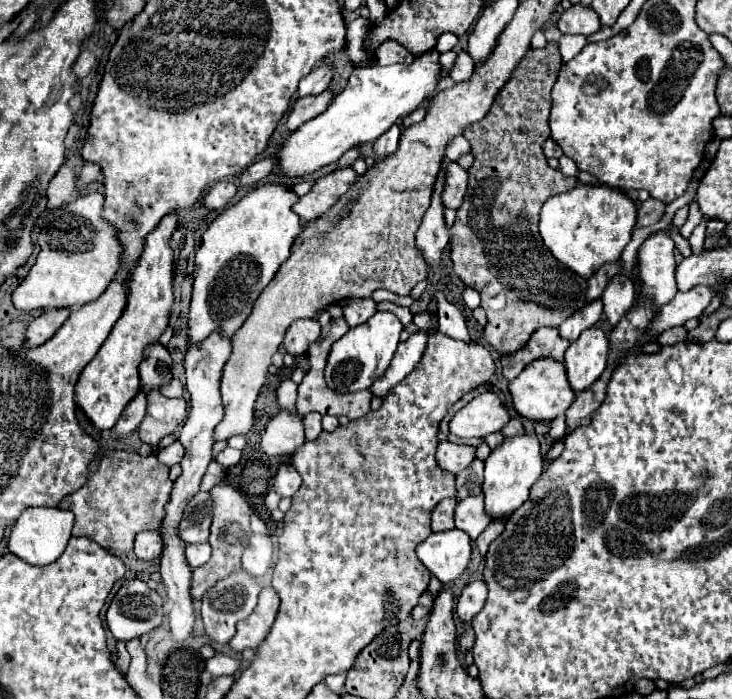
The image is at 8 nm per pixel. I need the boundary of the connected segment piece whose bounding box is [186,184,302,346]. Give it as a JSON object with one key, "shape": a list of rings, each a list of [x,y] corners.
{"shape":[[[264,184],[250,190],[238,204],[228,206],[206,228],[194,258],[194,290],[186,332],[190,344],[200,346],[212,332],[232,336],[248,318],[252,304],[290,256],[290,246],[302,232],[302,222],[292,212],[296,200],[298,196],[288,188]]]}

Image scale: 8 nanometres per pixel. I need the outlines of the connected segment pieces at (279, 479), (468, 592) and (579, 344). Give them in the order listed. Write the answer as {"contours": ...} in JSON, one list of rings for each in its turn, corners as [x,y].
{"contours":[[[[280,466],[276,478],[274,478],[274,490],[280,496],[294,496],[300,488],[300,474],[294,466]]],[[[480,580],[470,582],[462,590],[462,594],[460,594],[458,602],[456,602],[456,616],[458,616],[458,620],[470,622],[482,610],[482,606],[486,602],[486,596],[488,596],[488,588],[486,588],[484,582],[480,582]]],[[[590,328],[580,334],[578,340],[570,344],[564,354],[564,366],[568,374],[570,388],[582,392],[590,388],[606,368],[610,342],[600,328]]]]}

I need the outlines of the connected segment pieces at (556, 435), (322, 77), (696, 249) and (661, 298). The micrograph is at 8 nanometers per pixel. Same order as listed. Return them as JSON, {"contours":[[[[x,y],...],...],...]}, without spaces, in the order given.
{"contours":[[[[562,414],[562,416],[556,416],[556,420],[552,420],[552,428],[550,428],[548,438],[552,442],[556,442],[556,440],[560,440],[564,436],[564,432],[566,432],[566,416]]],[[[330,60],[320,62],[318,68],[314,68],[306,78],[300,80],[298,96],[304,98],[304,96],[318,96],[318,94],[322,94],[328,88],[328,84],[330,84],[332,70],[334,70],[334,64]]],[[[702,221],[692,232],[689,243],[693,254],[700,254],[704,249],[704,241],[706,237],[707,222]]],[[[666,230],[648,236],[638,250],[638,278],[642,294],[652,298],[658,306],[668,304],[678,292],[674,270],[672,236]]]]}

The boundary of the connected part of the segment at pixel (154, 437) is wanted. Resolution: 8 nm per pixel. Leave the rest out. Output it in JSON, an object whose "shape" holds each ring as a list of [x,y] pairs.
{"shape":[[[152,388],[146,396],[146,416],[138,426],[138,436],[142,442],[152,446],[152,454],[158,454],[160,440],[172,434],[184,422],[188,404],[184,398],[166,398],[156,388]]]}

